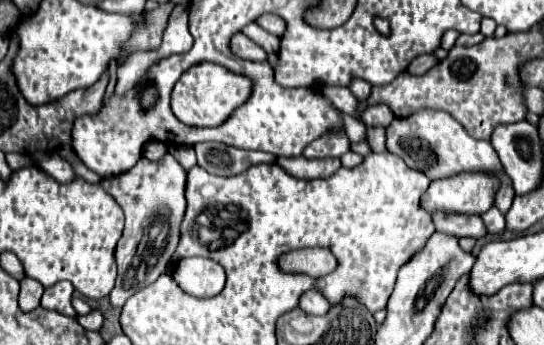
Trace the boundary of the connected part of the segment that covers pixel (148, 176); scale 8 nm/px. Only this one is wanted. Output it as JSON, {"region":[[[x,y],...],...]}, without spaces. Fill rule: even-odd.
{"region":[[[165,155],[159,161],[139,159],[127,173],[109,177],[109,181],[105,181],[105,191],[125,213],[125,229],[115,249],[119,275],[109,295],[111,307],[123,307],[131,295],[153,283],[165,271],[167,259],[171,259],[177,249],[179,227],[185,215],[185,171],[173,155]],[[155,223],[163,225],[159,241],[155,241],[157,235],[149,235]]]}

